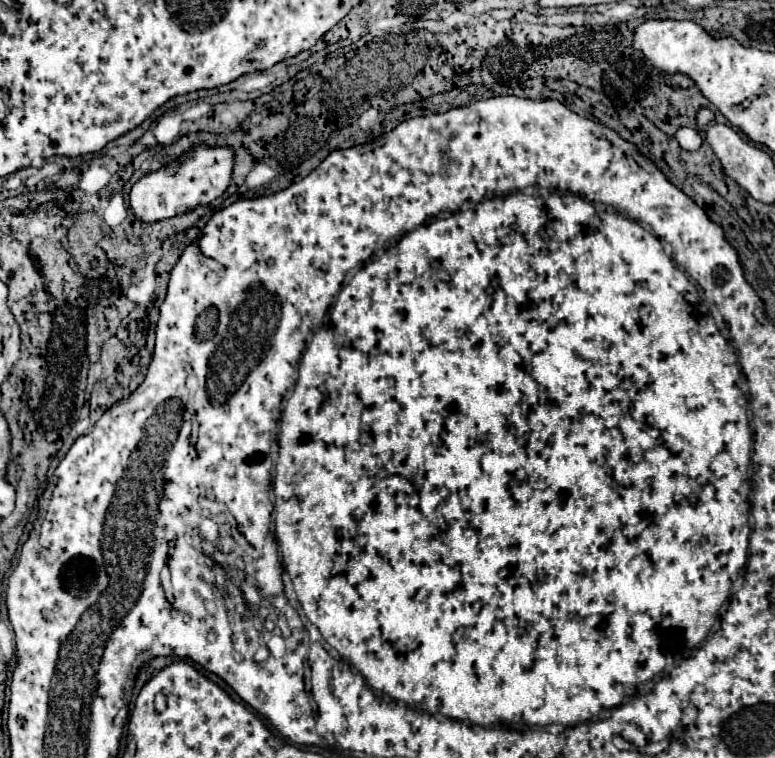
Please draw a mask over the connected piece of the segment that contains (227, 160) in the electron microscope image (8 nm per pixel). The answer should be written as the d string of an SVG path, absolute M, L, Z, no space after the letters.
M192 146L192 150L184 152L180 160L162 166L156 172L142 176L130 190L130 206L136 218L142 222L158 222L164 218L172 218L174 214L184 214L194 210L200 204L210 204L216 200L232 180L234 168L234 150L230 146Z

